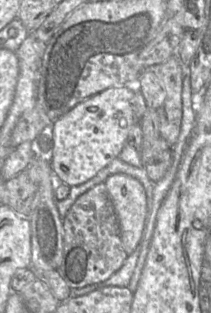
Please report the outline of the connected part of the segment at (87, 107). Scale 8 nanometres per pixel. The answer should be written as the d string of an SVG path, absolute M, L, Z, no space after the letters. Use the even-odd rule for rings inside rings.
M133 83L133 89L126 86L111 87L77 104L51 125L51 167L57 182L70 187L81 185L120 155L132 126L140 123L133 110L133 98L137 90L140 90L138 83Z

